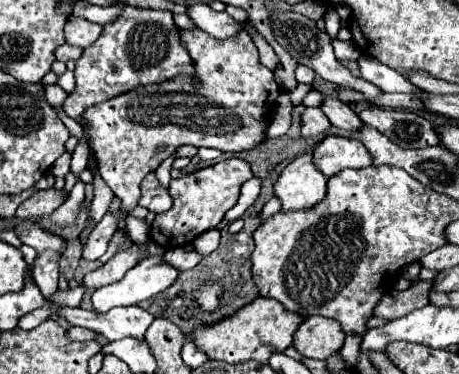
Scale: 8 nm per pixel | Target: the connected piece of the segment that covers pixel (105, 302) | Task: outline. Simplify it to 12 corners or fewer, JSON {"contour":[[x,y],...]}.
{"contour":[[163,255],[147,257],[93,293],[95,311],[135,305],[177,279]]}

